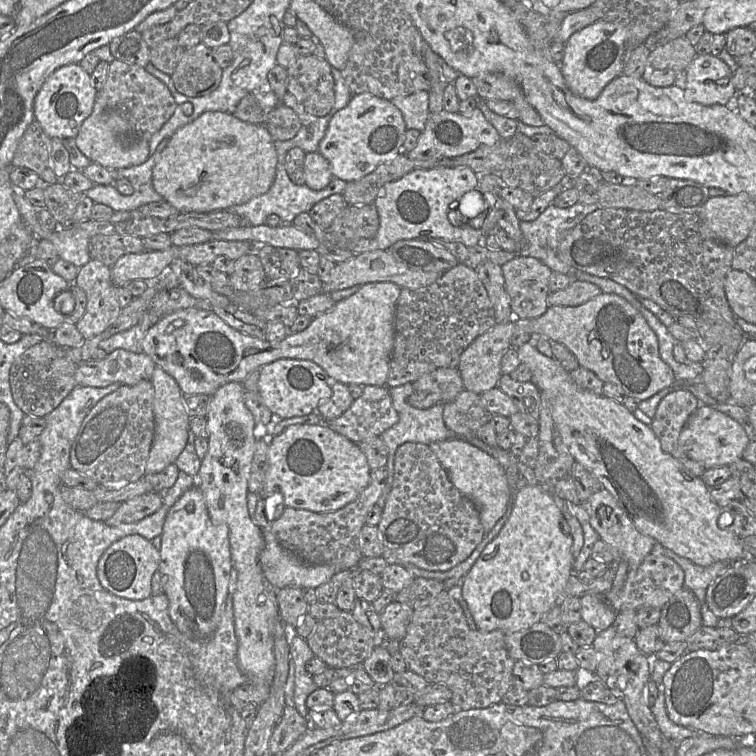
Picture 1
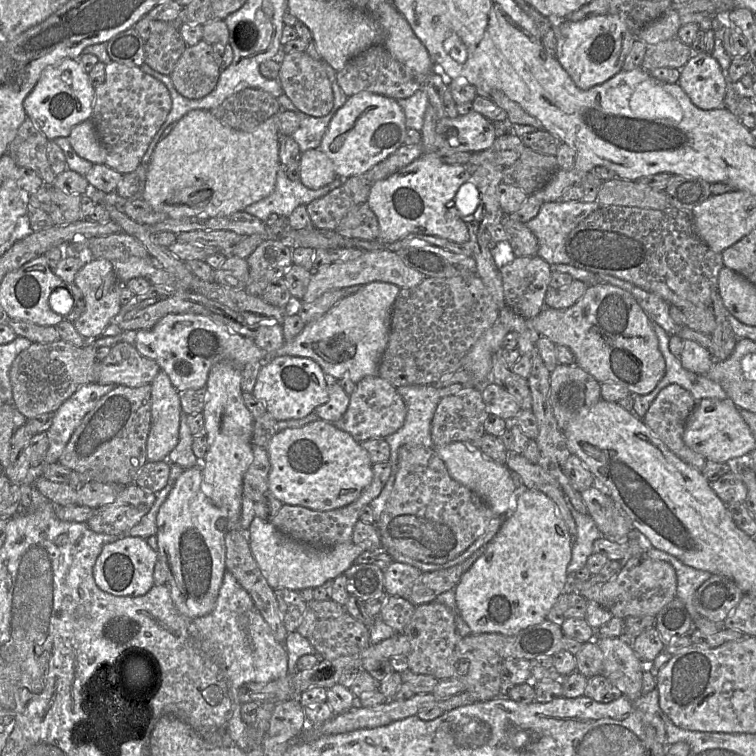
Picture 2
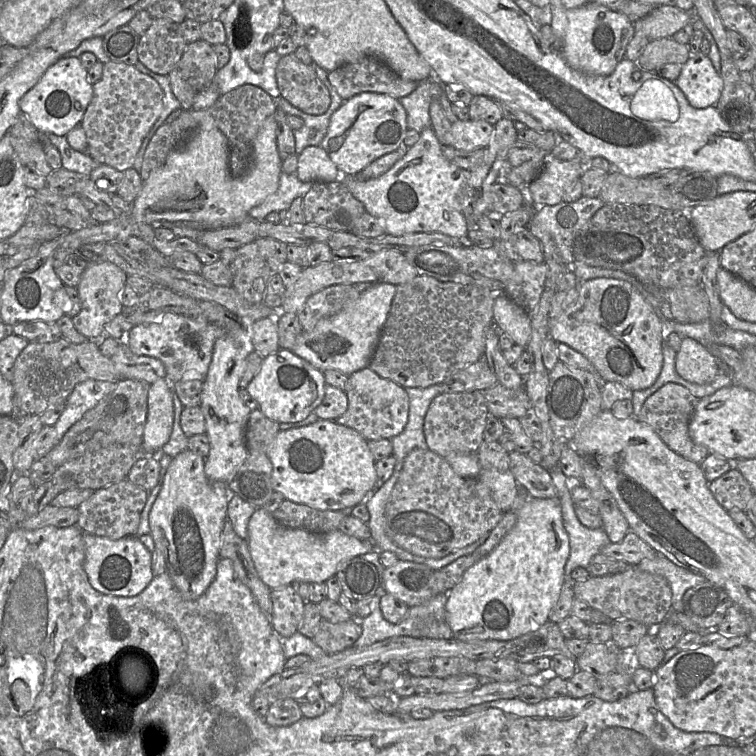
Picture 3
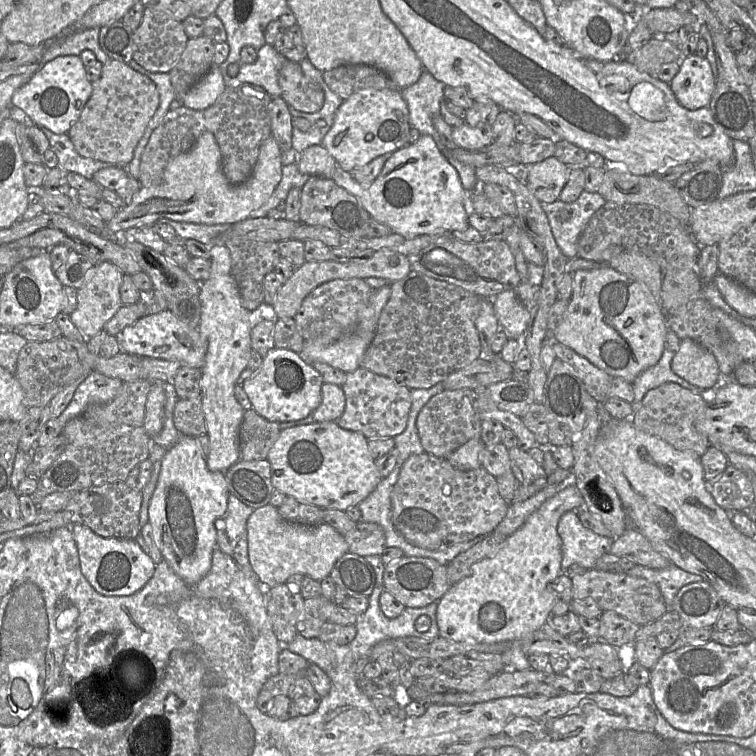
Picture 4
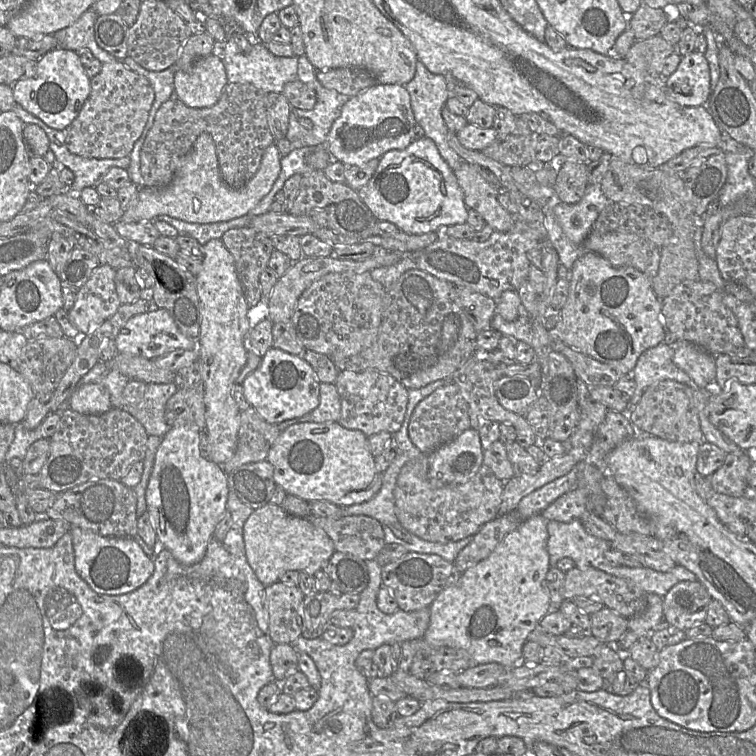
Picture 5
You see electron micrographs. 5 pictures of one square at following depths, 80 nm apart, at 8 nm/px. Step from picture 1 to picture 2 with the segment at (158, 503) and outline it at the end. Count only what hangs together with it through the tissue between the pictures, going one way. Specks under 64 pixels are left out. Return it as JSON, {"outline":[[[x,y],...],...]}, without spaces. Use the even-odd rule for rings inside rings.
{"outline":[[[131,483],[122,488],[114,502],[96,508],[86,525],[96,533],[127,535],[149,512],[155,499],[155,493]]]}

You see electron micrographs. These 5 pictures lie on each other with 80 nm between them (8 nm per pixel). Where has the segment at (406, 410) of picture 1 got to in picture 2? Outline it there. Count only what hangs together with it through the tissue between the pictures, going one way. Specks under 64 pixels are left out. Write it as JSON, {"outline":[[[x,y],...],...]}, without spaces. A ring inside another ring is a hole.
{"outline":[[[433,384],[429,385],[407,385],[396,388],[397,392],[403,398],[407,406],[407,414],[404,424],[396,432],[386,436],[384,439],[390,446],[389,463],[391,465],[390,477],[380,494],[370,502],[370,507],[373,510],[374,524],[377,524],[382,511],[385,508],[387,499],[392,491],[394,481],[398,470],[398,450],[404,444],[417,444],[426,448],[432,448],[433,442],[431,438],[431,422],[435,413],[436,407],[441,399],[437,389]]]}

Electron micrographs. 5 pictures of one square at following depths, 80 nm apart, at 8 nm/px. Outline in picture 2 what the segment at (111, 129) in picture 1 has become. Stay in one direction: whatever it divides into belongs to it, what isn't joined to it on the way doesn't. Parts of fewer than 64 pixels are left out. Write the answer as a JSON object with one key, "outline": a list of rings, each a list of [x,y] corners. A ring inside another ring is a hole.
{"outline":[[[91,119],[76,125],[68,139],[80,157],[93,164],[105,164],[106,149],[99,140]]]}

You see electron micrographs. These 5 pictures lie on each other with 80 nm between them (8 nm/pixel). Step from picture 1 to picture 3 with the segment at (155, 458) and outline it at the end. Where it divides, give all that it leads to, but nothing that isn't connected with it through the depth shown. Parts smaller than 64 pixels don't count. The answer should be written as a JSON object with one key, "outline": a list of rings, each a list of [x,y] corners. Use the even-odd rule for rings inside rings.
{"outline":[[[159,378],[150,385],[148,413],[143,433],[142,449],[146,455],[162,449],[168,442],[173,429],[174,406],[172,384]]]}

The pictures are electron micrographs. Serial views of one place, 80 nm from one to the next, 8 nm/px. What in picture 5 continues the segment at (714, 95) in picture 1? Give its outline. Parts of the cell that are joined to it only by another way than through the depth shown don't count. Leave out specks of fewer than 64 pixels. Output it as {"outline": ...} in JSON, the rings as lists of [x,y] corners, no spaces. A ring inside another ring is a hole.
{"outline":[[[693,51],[682,56],[679,65],[665,81],[667,97],[687,107],[701,106],[710,100],[710,67],[703,54]]]}

